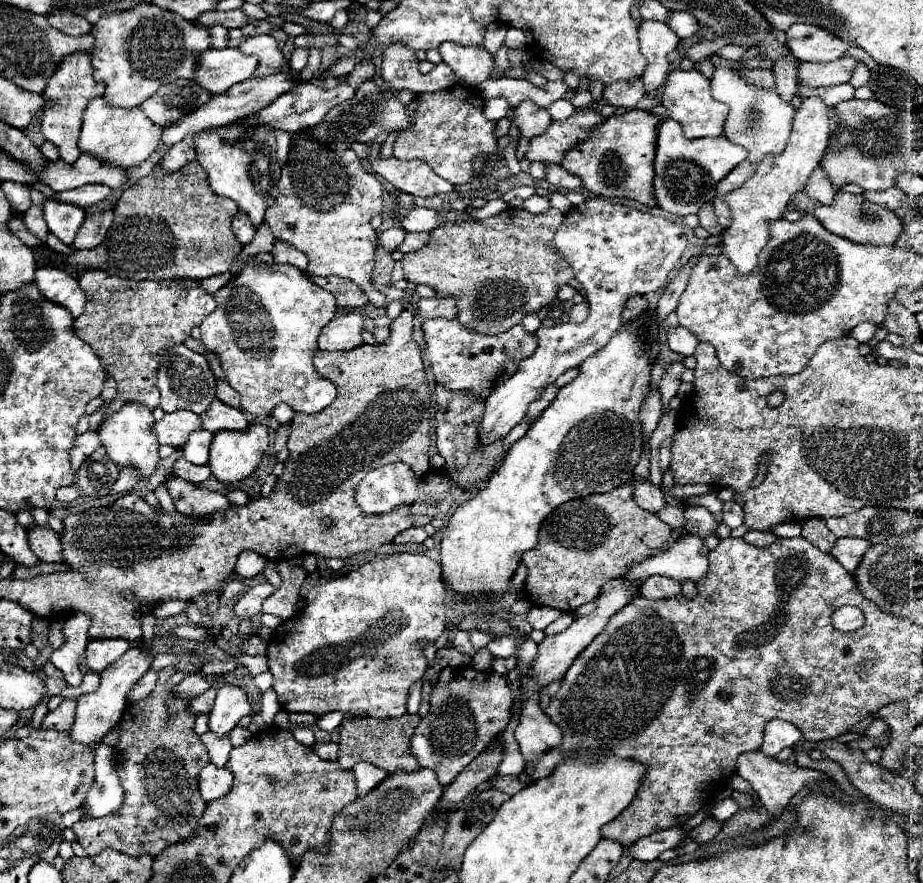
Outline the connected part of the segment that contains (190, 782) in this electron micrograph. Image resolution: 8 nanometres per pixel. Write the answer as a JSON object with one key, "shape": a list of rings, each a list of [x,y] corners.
{"shape":[[[175,668],[159,670],[155,690],[139,702],[129,702],[125,716],[121,716],[121,720],[113,726],[113,730],[119,734],[113,750],[115,750],[117,774],[125,790],[125,800],[119,814],[109,814],[103,818],[91,818],[73,824],[73,832],[89,856],[97,856],[105,848],[115,848],[129,856],[141,856],[141,854],[157,856],[169,844],[189,838],[197,828],[197,822],[207,806],[197,788],[197,774],[203,766],[209,764],[209,756],[199,736],[193,730],[195,714],[189,710],[191,698],[181,698],[177,686],[173,688],[167,686],[167,680],[175,672],[177,672]]]}

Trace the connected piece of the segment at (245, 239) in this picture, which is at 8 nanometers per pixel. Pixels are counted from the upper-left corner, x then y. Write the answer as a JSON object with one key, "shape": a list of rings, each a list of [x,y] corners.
{"shape":[[[237,212],[233,216],[233,232],[241,244],[249,244],[253,240],[255,228],[253,228],[253,222],[249,220],[249,216],[245,216],[245,212]]]}

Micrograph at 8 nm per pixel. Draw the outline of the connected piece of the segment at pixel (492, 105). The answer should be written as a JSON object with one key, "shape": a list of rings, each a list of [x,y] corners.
{"shape":[[[491,98],[491,100],[483,102],[483,114],[487,120],[493,120],[493,122],[505,118],[507,108],[509,108],[509,104],[503,98]]]}

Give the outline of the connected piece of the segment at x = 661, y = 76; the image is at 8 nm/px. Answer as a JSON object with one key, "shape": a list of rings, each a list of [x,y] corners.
{"shape":[[[643,20],[639,28],[639,42],[641,42],[641,52],[647,58],[647,66],[643,72],[645,92],[651,94],[665,82],[669,74],[667,54],[675,50],[679,38],[665,22]]]}

